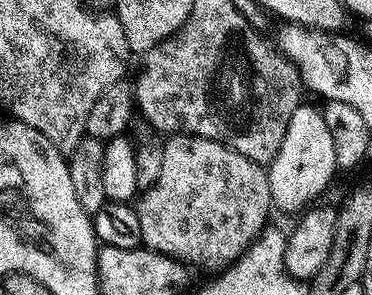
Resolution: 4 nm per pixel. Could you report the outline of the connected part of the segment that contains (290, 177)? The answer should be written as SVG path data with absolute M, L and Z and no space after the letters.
M301 104L296 109L294 116L290 116L290 128L286 128L282 148L267 167L267 172L272 205L277 211L303 209L308 204L305 202L318 195L331 182L332 177L338 174L338 167L334 136L330 136L323 109L316 107L315 110L308 104Z

